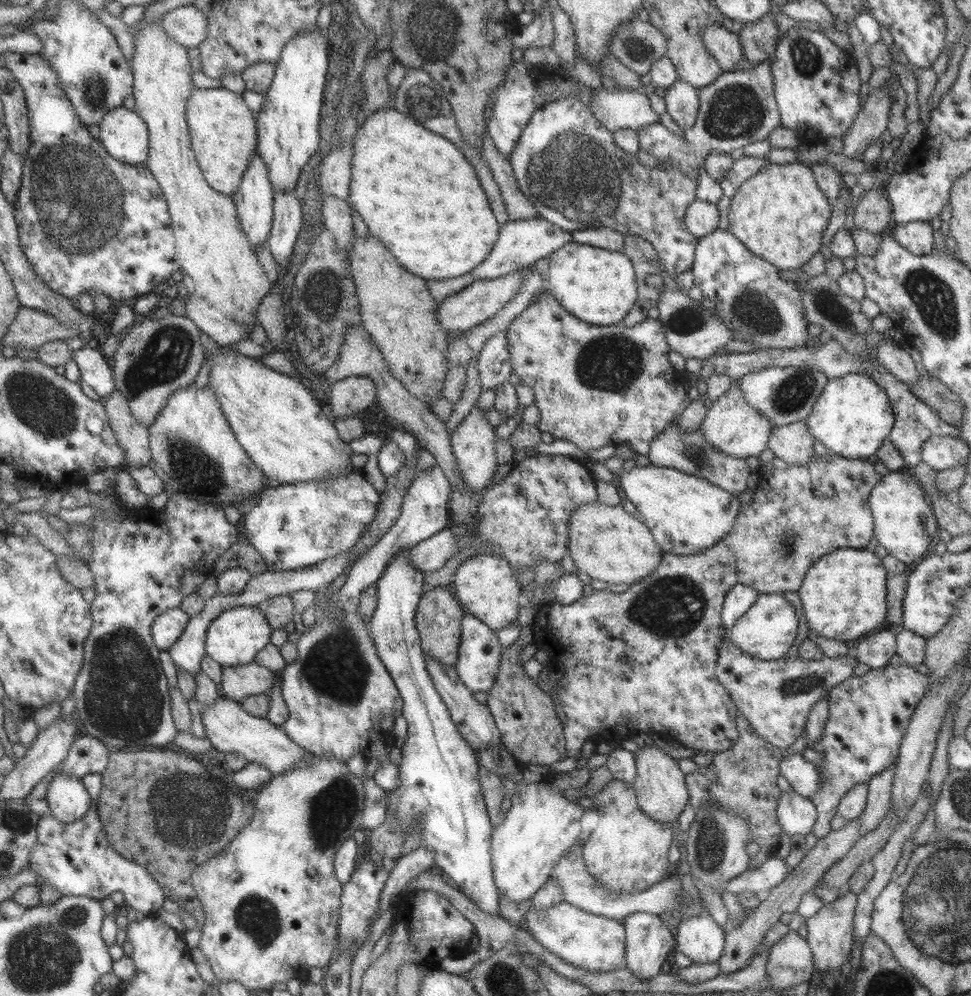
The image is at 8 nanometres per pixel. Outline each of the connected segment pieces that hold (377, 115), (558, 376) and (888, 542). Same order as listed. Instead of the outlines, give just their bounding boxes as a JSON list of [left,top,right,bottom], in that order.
[[348,109,500,280],[505,290,690,456],[868,472,939,565]]

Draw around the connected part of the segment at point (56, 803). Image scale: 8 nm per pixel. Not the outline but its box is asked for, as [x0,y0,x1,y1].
[46,767,91,823]

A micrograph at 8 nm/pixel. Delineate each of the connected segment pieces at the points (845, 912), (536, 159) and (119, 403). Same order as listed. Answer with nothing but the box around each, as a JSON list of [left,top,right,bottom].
[[804,891,856,974],[508,95,698,277],[101,392,151,468]]

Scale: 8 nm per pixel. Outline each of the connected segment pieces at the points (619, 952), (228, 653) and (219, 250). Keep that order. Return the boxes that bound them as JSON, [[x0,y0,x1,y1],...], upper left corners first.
[[525,902,625,971],[204,606,272,667],[131,16,272,333]]

